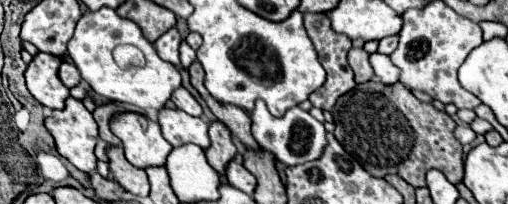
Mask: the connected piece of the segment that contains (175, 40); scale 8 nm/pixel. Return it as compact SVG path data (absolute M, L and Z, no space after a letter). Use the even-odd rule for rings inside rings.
M170 29L168 33L164 33L156 43L154 43L158 55L162 59L166 59L168 63L180 67L180 53L178 53L178 47L180 47L180 35L178 35L178 29Z

